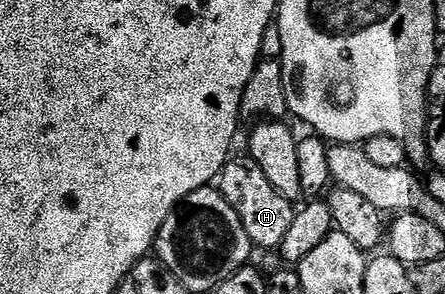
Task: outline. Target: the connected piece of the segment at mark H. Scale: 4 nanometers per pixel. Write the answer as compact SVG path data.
M250 156L230 157L229 161L225 163L225 167L221 169L219 189L227 200L227 204L231 204L231 208L235 208L235 216L239 216L239 220L243 223L243 228L253 241L254 247L258 251L276 251L281 245L283 236L287 236L287 231L291 229L295 206L271 184L255 159Z

